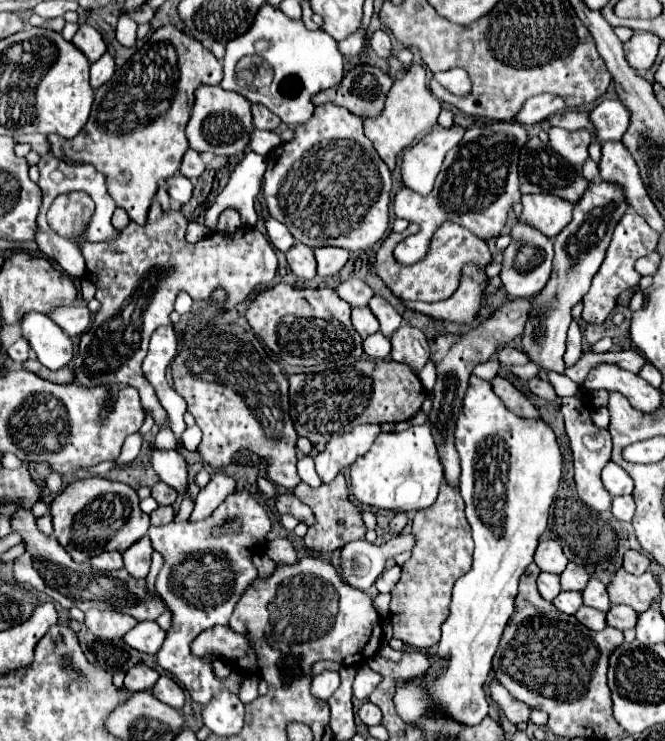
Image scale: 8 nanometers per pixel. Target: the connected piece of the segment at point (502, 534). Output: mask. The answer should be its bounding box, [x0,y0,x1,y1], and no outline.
[394,376,562,724]

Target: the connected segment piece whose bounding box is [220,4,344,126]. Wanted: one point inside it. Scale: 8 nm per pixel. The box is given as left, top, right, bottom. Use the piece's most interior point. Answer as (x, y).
(305, 61)

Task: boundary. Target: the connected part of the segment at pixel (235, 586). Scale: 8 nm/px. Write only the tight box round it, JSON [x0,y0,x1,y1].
[148,490,272,704]

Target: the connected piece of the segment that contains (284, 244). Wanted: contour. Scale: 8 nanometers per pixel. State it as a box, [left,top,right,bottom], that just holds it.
[266,218,294,252]

